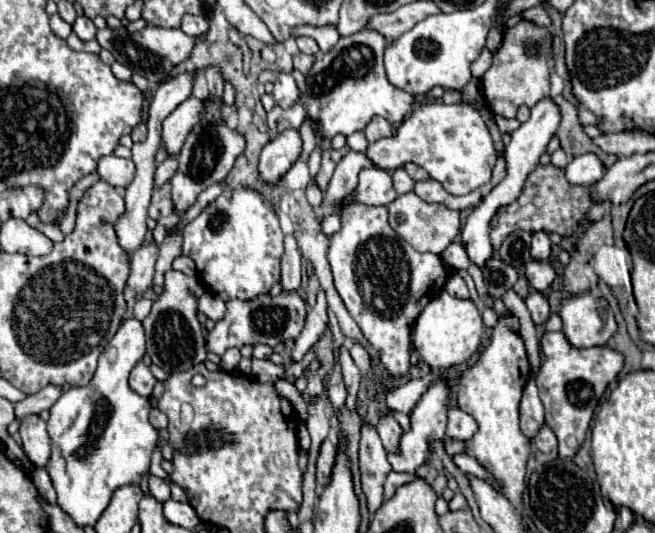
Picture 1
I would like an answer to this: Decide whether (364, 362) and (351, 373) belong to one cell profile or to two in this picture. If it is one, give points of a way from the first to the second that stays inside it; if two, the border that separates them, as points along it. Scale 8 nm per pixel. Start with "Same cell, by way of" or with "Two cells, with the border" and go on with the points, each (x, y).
Two cells, with the border (350, 343), (349, 350), (352, 354), (352, 359), (354, 359), (354, 363), (356, 363), (356, 365), (360, 368), (360, 373), (362, 376)

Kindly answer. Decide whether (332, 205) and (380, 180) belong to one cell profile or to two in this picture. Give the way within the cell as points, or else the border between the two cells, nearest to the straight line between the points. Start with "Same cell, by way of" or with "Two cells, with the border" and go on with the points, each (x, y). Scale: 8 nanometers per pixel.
Two cells, with the border (348, 201), (350, 195), (352, 195), (352, 193), (357, 189), (359, 183), (359, 174), (362, 172), (362, 169), (367, 169), (373, 166)

